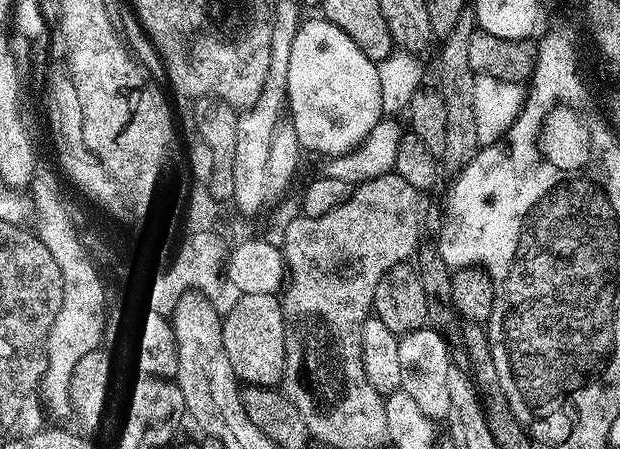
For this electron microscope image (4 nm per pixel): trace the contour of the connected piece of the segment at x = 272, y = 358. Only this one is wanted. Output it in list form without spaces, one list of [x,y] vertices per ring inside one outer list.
[[[275,293],[268,294],[245,294],[241,299],[241,304],[236,309],[236,314],[240,315],[242,310],[252,308],[252,316],[256,316],[258,324],[266,324],[266,328],[225,328],[224,354],[228,354],[228,362],[232,362],[232,370],[238,375],[239,381],[243,385],[256,384],[259,388],[272,388],[281,385],[282,366],[282,330],[281,321],[281,302]]]

